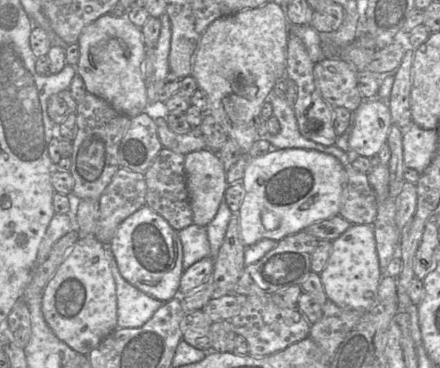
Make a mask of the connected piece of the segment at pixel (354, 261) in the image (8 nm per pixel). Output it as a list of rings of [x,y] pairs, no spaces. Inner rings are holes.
[[[351,224],[332,241],[327,264],[320,278],[328,300],[342,309],[368,312],[378,303],[378,287],[382,275],[376,250],[373,225]]]

